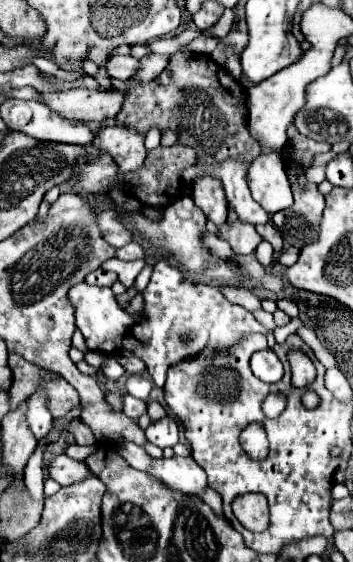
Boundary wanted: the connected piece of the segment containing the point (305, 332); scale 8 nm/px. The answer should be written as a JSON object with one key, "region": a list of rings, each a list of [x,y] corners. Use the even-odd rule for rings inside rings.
{"region":[[[302,325],[298,331],[296,331],[296,335],[314,351],[314,355],[316,355],[316,359],[326,367],[328,365],[328,361],[334,361],[334,357],[322,347],[322,343],[318,341],[318,337],[316,337],[316,333],[310,329],[310,327],[306,327],[306,325]],[[324,351],[326,351],[326,355],[324,355]]]}

